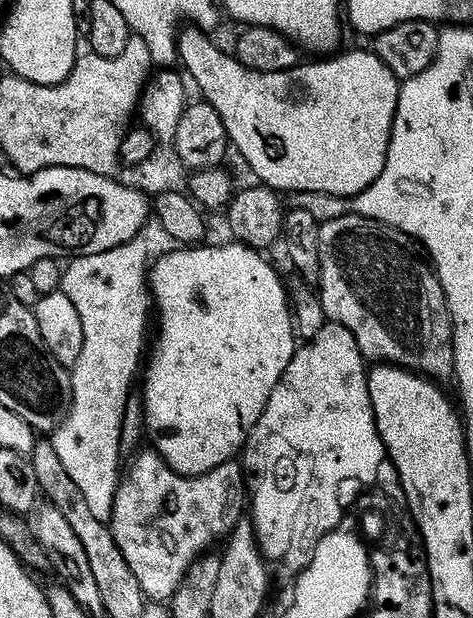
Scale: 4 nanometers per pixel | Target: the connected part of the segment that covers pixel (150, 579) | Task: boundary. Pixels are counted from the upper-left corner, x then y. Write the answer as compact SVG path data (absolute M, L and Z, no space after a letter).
M154 450L147 451L138 453L119 477L110 529L144 596L152 602L168 602L196 557L207 553L219 536L227 537L242 519L246 477L236 458L201 476L183 476L172 471Z

